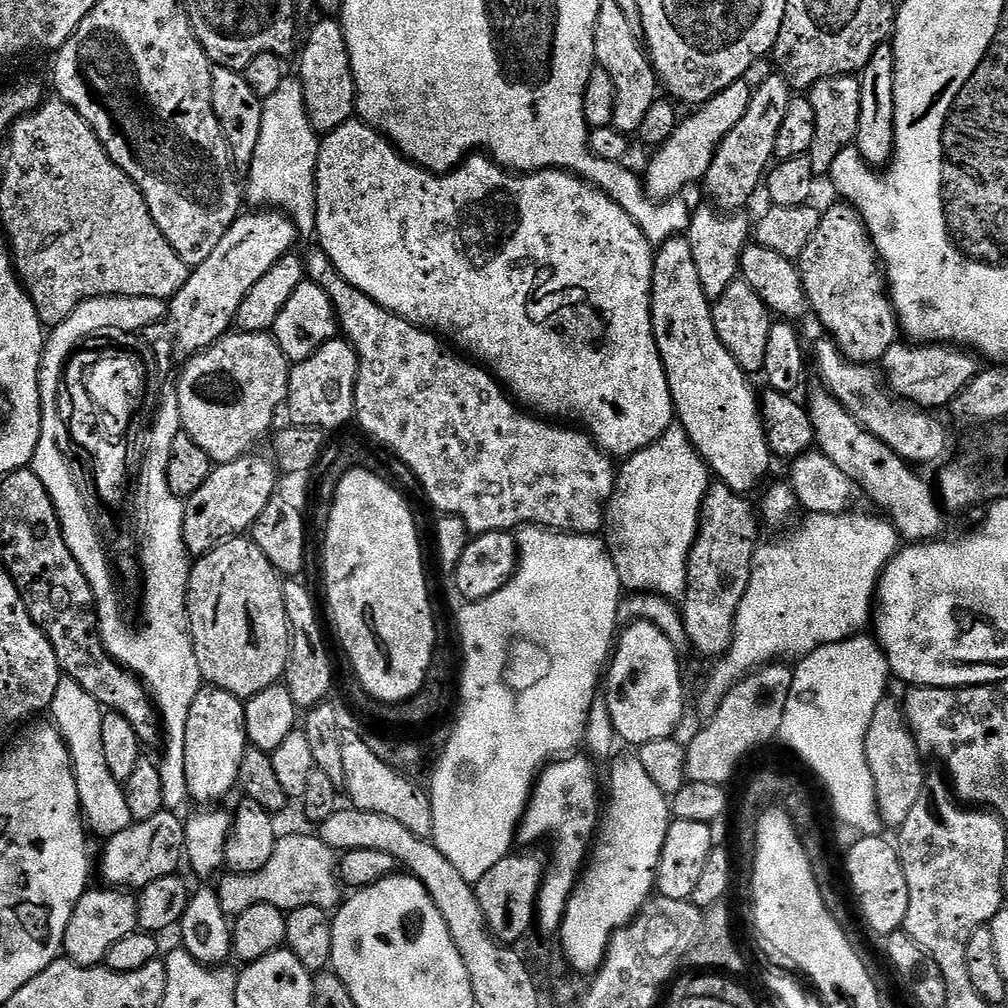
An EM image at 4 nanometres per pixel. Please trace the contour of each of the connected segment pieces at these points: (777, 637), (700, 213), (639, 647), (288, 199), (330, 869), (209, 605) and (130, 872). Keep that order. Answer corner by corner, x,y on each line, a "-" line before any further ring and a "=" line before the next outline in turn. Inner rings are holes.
848,510
842,513
809,512
804,516
800,528
793,527
788,537
780,536
769,544
761,543
757,547
752,559
750,586
746,586
746,594
738,606
732,644
713,663
716,665
700,692
700,708
704,714
716,712
724,695
753,670
765,664
792,662
809,656
827,644
851,640
861,635
867,629
864,628
867,624
869,627
874,616
880,575
900,551
902,537
887,518
851,514
=
716,206
708,208
696,208
692,213
692,220
688,223
686,239
690,242
690,250
694,254
694,266
698,269
698,282
702,282
702,290
710,302
715,302
719,296
726,292
726,286
730,286
740,276
740,259
742,250
750,242
750,220
744,214
724,214
720,216
721,209
=
633,620
627,627
625,632
623,629
619,633
610,663
606,668
606,688
608,684
606,699
610,718
614,722
614,730
617,737
623,743
625,740
628,743
625,745
628,746
669,739
684,716
684,680
680,677
680,660
676,657
677,645
648,620
=
289,76
263,101
261,137
246,172
247,203
254,208
279,210
291,217
301,235
313,235
317,222
316,168
320,138
305,108
304,88
297,77
=
292,832
289,836
281,835
277,839
274,854
270,854
270,862
266,862
262,870
224,874
219,880
220,884
215,885
216,896
222,902
222,910
232,918
250,910
250,906
259,904
278,906
278,910
287,914
298,910
298,906
313,904
335,910
342,903
338,853
316,834
307,836
304,832
=
233,538
219,544
214,550
210,550
205,556
199,557
191,565
188,574
188,629
192,632
192,645
194,654
198,658
198,666
202,670
205,681
213,688
225,688
230,694
247,698
266,690
270,686
281,683
284,679
284,671
288,668
288,649
290,647
290,629
288,615
286,614
286,602
284,601
284,585
281,573
277,572
266,554
258,550
258,546
250,538
=
165,810
154,814
154,818
137,820
128,829
122,830
120,834
105,839
104,857
100,860
100,876
105,885
117,890
139,890
145,888
150,882
154,882
163,876
174,876
181,871
180,863
183,865
186,860
186,845
184,843
185,821
179,820
177,813
172,810

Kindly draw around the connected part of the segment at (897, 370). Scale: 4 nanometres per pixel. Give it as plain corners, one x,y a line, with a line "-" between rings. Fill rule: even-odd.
898,342
890,346
890,350
886,350
882,361
882,376
892,395
925,410
947,409
952,399
981,371
982,364
979,362
981,363
964,346
935,342

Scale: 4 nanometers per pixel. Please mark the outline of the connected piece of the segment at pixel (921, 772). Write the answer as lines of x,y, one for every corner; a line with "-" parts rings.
892,694
884,695
882,702
878,702
878,710
874,710
874,718
870,718
870,726
866,730
866,762
870,766
870,774
874,774
881,825
885,829
899,830
922,794
926,767
908,725
904,705

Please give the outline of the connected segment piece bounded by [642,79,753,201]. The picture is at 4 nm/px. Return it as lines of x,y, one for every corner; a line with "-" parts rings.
747,79
734,82
726,86
714,99
707,100
695,109
693,116
685,115
677,124
674,134
665,144
659,145
648,164
648,169
642,172
644,188
653,200
668,200
671,196
679,196
685,190
687,184
703,181
704,176
710,170
710,162
718,150
718,146
738,126
738,118
746,114
750,106
753,85

